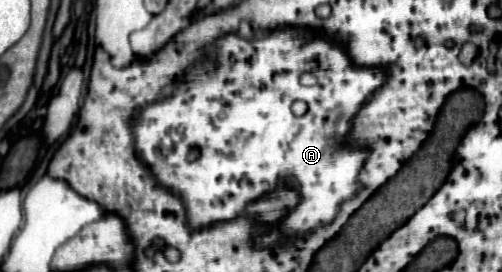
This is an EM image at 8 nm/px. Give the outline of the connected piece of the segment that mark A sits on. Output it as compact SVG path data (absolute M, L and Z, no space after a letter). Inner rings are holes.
M286 27L266 31L258 41L248 41L236 33L230 33L218 39L216 49L208 53L204 63L186 73L170 97L144 107L134 117L132 131L136 137L136 153L152 167L160 185L182 197L188 223L192 227L234 219L250 201L256 201L274 189L280 177L288 177L288 185L302 189L302 201L284 219L280 227L284 235L278 233L278 229L272 229L270 233L258 237L258 245L274 247L282 243L284 237L304 235L330 223L336 217L340 203L358 193L358 173L368 157L368 151L352 147L342 149L338 137L350 131L354 113L384 81L386 75L382 69L356 69L340 43L332 43L320 35L314 35L312 39L298 29ZM304 73L312 73L318 83L304 85L300 81L300 75ZM298 99L308 103L308 111L302 117L296 117L290 109Z

